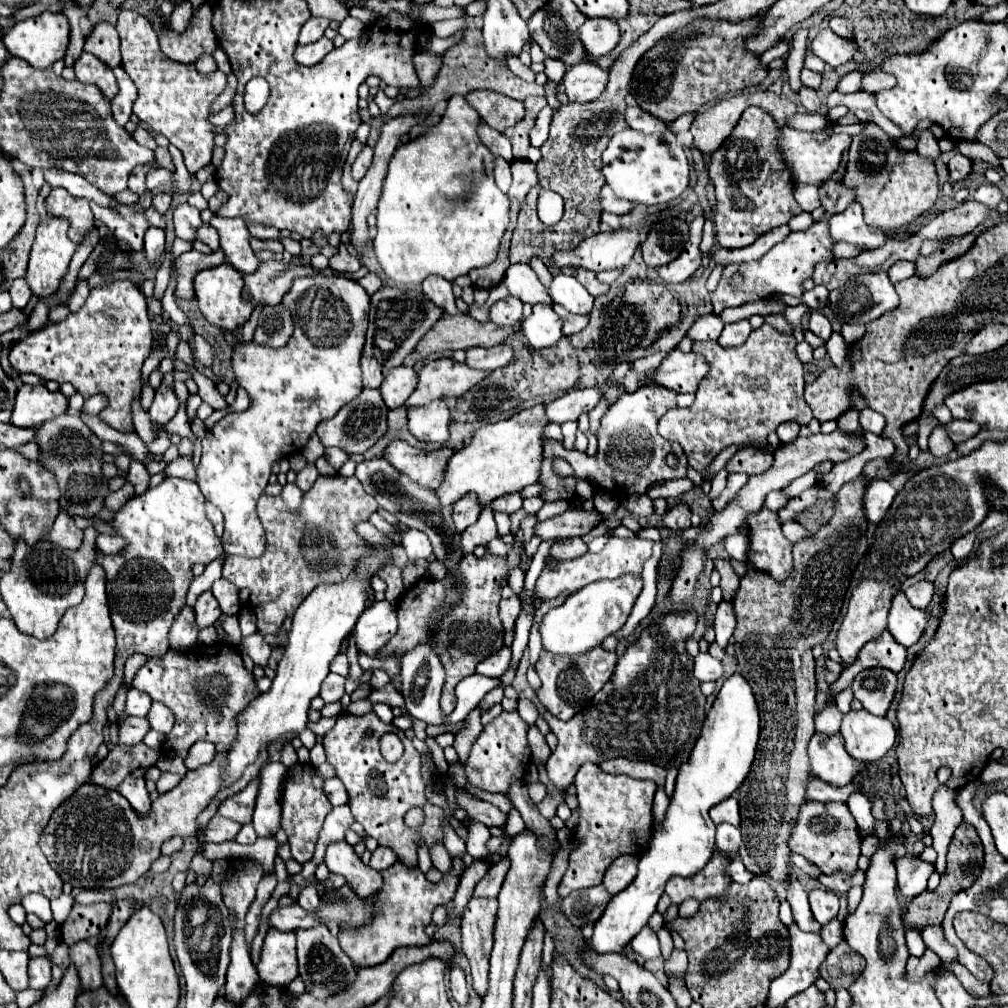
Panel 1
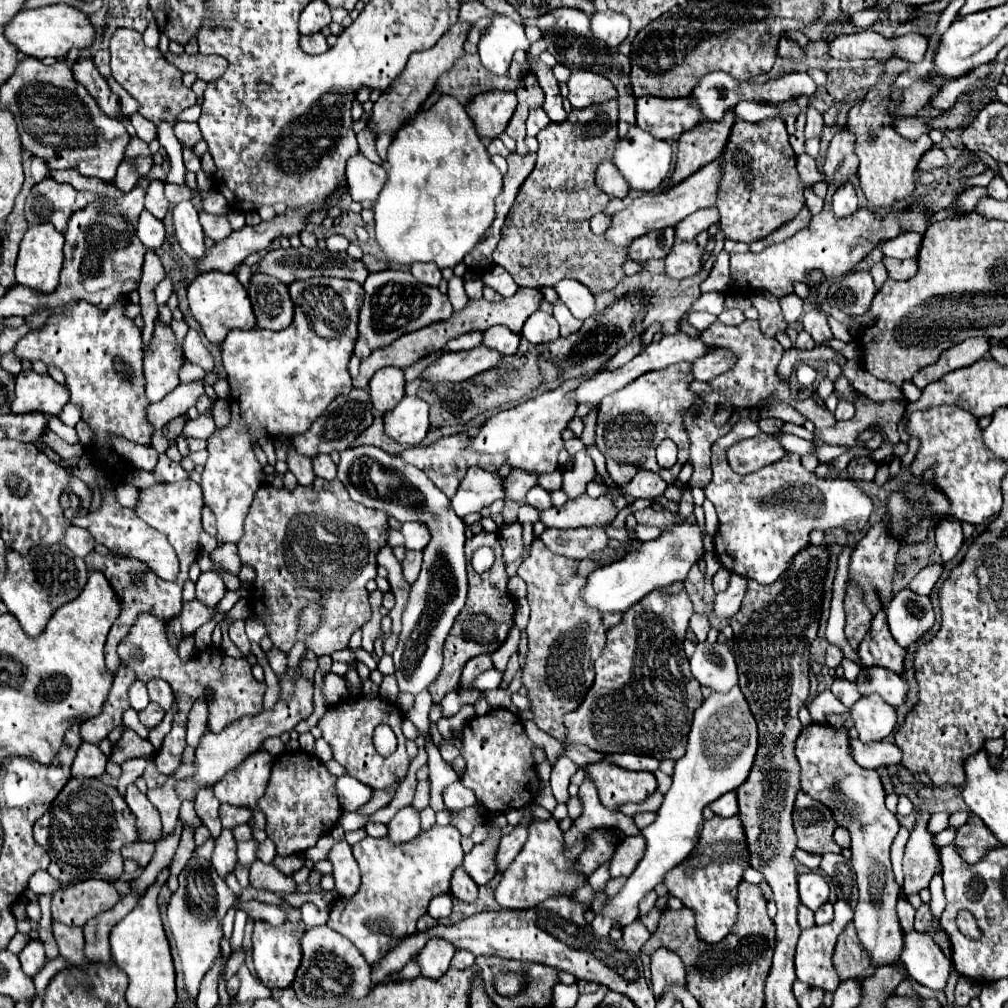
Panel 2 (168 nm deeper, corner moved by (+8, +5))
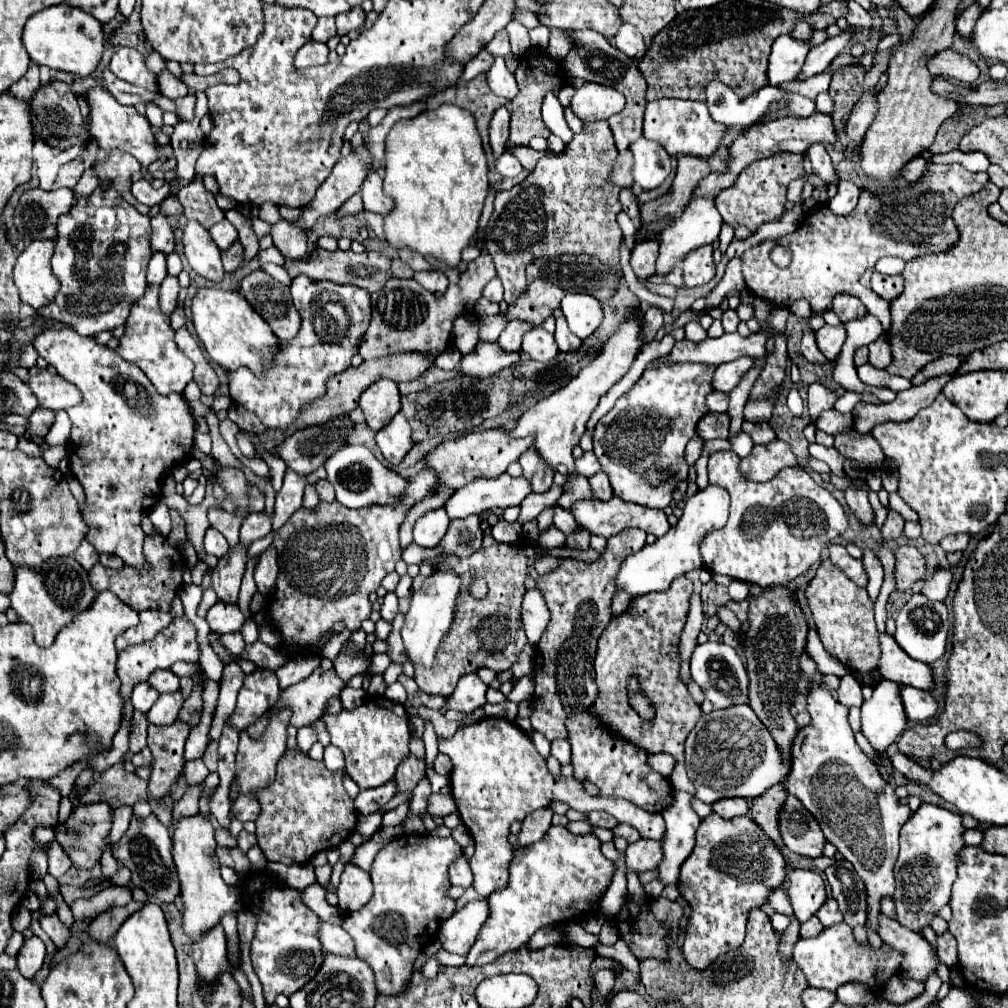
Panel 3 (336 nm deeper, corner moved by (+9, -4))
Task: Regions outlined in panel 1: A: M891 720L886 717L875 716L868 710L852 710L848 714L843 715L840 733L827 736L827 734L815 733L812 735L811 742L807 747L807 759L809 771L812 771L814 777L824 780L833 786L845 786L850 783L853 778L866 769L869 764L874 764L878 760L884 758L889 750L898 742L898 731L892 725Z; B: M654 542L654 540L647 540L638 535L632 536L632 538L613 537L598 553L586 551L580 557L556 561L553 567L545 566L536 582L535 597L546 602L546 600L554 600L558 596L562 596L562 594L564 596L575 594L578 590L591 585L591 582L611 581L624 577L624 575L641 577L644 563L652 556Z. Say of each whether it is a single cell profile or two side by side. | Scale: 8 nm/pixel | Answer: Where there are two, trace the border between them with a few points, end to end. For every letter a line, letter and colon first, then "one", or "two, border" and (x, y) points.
A: two, border (840, 732), (845, 750), (852, 757), (863, 761), (867, 765)
B: one

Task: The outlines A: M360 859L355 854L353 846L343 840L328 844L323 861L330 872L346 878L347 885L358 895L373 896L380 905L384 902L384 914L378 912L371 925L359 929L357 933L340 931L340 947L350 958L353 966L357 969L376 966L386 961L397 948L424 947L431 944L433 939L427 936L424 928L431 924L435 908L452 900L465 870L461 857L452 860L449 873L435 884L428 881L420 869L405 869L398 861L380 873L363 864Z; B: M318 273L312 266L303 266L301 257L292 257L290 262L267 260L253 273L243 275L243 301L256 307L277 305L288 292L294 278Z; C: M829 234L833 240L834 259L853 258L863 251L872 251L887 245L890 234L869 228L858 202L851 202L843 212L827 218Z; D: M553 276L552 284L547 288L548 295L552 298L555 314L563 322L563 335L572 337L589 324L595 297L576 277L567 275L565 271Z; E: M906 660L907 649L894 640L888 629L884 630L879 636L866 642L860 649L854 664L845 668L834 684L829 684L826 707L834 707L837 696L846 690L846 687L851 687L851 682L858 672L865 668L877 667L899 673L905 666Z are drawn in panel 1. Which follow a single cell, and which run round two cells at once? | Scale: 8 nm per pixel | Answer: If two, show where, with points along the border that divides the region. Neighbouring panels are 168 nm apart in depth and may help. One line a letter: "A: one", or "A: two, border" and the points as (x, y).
A: two, border (381, 873), (383, 880), (382, 888), (372, 895)
B: one
C: two, border (833, 243), (845, 241), (853, 243), (864, 250)
D: two, border (553, 305), (559, 304), (570, 312), (588, 315)
E: one

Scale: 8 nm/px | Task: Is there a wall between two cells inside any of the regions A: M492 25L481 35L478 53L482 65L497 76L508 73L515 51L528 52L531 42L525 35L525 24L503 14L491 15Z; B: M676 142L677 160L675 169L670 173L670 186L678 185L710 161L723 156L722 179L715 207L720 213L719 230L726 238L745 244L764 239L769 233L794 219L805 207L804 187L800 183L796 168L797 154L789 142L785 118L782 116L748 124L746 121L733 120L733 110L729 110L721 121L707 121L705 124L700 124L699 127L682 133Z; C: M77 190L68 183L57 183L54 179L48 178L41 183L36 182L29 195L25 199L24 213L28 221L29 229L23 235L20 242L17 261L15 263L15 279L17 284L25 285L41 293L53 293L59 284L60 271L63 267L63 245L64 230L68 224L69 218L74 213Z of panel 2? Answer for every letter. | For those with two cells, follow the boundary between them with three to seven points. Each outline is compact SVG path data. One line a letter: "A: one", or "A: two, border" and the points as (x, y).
A: one
B: two, border (735, 120), (728, 137), (722, 154)
C: two, border (29, 226), (41, 222), (50, 222), (59, 231), (63, 232)

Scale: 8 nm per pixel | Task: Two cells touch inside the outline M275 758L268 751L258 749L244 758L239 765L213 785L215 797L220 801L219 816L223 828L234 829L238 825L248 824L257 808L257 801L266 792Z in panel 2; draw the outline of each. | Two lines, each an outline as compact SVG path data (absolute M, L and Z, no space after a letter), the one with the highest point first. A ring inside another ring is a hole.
M258 749L213 785L220 804L257 808L257 801L266 792L275 758Z
M221 804L219 816L223 828L234 829L238 825L248 824L251 821L253 812L250 807Z

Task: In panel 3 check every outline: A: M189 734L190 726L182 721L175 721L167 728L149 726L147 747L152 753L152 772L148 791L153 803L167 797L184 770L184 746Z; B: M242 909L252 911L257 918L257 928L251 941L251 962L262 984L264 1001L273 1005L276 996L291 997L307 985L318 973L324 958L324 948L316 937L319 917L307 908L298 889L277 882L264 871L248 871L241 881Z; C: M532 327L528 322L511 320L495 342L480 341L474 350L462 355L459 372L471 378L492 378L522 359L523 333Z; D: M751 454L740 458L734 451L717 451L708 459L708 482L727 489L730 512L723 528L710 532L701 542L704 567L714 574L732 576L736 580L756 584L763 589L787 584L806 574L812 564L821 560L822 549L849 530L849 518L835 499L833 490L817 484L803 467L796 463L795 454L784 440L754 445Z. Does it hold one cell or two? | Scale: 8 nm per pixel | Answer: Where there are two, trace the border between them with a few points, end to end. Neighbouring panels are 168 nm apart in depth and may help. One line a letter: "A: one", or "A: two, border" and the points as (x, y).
A: one
B: one
C: two, border (495, 341), (504, 350), (521, 354)
D: two, border (740, 458), (739, 472), (746, 479), (755, 481), (770, 479), (781, 469), (796, 465)

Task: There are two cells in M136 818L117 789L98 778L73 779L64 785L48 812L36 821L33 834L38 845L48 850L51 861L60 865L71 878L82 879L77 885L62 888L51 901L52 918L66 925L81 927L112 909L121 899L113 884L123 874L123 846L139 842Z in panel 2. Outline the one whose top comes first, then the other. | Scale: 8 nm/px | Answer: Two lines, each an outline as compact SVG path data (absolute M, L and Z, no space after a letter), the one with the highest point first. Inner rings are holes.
M70 778L48 812L36 821L33 834L38 845L48 850L51 861L56 861L61 872L66 871L71 878L116 880L123 874L123 846L139 842L135 823L136 818L117 789L98 778Z
M105 877L82 880L75 886L62 888L53 896L53 920L81 928L99 913L112 909L121 899L113 880Z

